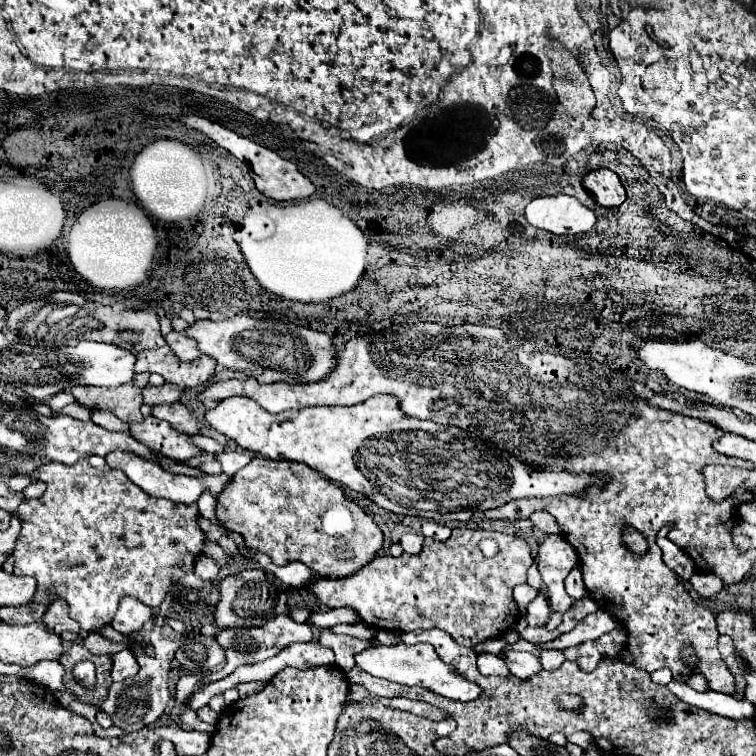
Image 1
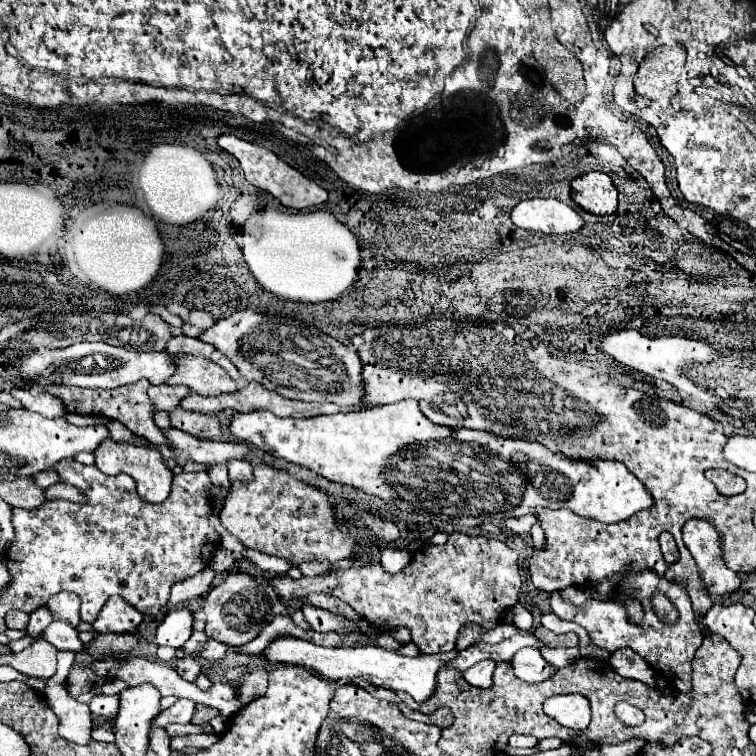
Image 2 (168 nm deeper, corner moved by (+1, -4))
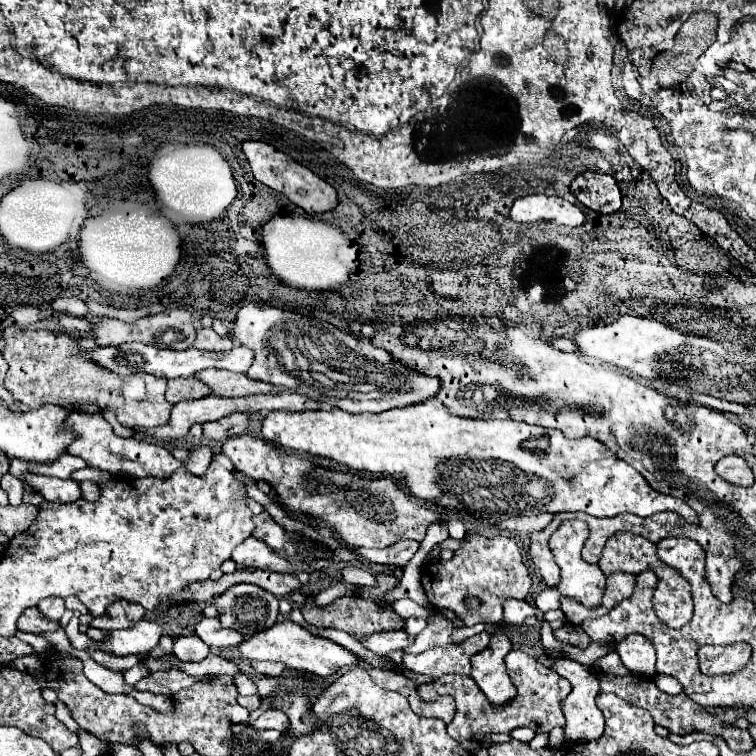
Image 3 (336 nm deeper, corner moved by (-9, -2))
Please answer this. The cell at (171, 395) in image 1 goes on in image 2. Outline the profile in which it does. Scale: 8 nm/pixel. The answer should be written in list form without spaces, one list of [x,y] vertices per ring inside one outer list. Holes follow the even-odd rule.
[[[160,384],[160,386],[150,386],[148,388],[148,398],[152,400],[156,410],[174,410],[180,406],[180,402],[184,400],[184,396],[190,390],[186,386],[168,386],[168,384]]]

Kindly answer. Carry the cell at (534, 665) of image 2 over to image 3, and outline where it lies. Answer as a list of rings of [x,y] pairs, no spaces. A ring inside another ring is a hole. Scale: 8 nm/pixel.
[[[564,658],[564,660],[554,660],[554,672],[558,672],[562,678],[566,678],[572,686],[571,693],[562,701],[561,708],[566,719],[566,726],[564,726],[564,738],[566,740],[572,740],[572,742],[584,742],[584,740],[598,740],[604,732],[604,716],[602,712],[596,708],[594,700],[596,700],[596,694],[600,692],[600,680],[598,680],[598,674],[576,662],[576,660],[570,660],[570,658]]]

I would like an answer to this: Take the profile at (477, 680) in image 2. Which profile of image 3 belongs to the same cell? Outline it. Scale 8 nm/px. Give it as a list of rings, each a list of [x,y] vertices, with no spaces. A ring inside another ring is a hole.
[[[492,634],[490,644],[470,658],[472,662],[472,678],[478,688],[484,692],[486,700],[494,704],[494,708],[504,706],[516,696],[516,688],[506,672],[504,658],[512,650],[512,642],[504,634]]]

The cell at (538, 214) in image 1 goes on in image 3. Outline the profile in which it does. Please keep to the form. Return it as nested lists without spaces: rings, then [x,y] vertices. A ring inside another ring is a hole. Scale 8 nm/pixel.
[[[530,194],[514,200],[510,208],[510,218],[514,222],[548,222],[554,220],[562,226],[582,226],[584,214],[578,206],[566,202],[558,196]]]

